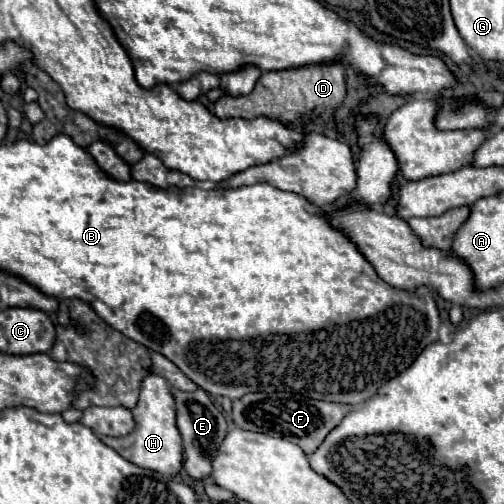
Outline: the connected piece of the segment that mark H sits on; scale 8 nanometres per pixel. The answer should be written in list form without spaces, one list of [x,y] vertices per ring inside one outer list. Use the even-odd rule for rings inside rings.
[[[150,373],[142,379],[140,401],[132,409],[132,415],[136,419],[136,429],[130,435],[126,437],[102,435],[100,439],[116,453],[120,453],[124,459],[140,467],[166,473],[166,475],[176,475],[182,465],[182,435],[176,427],[176,401],[172,399],[172,389],[164,377]],[[122,449],[132,449],[132,451],[122,451]]]

